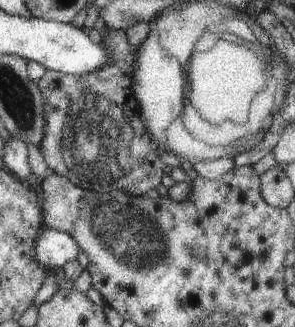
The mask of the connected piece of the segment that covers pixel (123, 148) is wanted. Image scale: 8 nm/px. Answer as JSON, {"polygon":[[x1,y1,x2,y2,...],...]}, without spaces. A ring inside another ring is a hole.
{"polygon":[[108,29,102,43,113,53,113,63,87,75,71,75,47,70,38,85,43,89,47,111,47,137,41,148,51,168,73,181,75,186,98,193,122,190,128,195,145,195,162,183,163,159,157,157,157,141,141,119,141,107,132,90,133,69,137,64,137,47,129,43,125,30]]}

